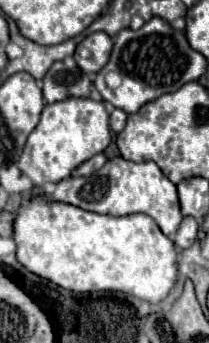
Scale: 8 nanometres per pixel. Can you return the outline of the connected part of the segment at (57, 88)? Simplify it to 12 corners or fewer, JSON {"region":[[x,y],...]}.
{"region":[[54,62],[44,76],[48,104],[90,96],[90,76],[68,62]]}

